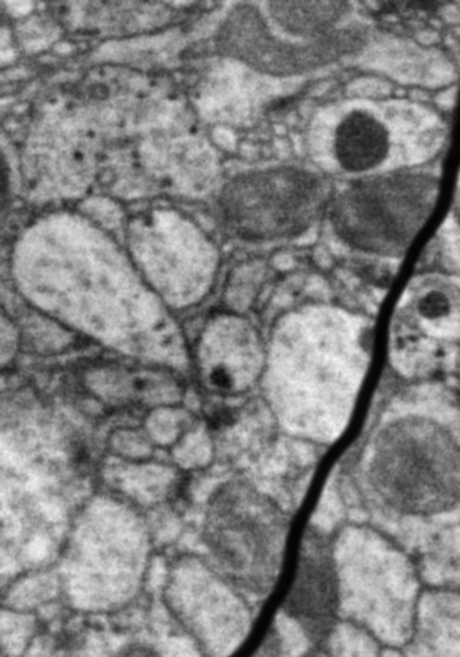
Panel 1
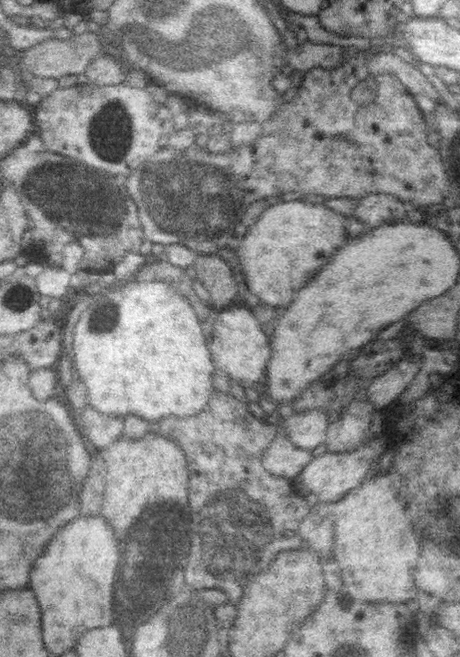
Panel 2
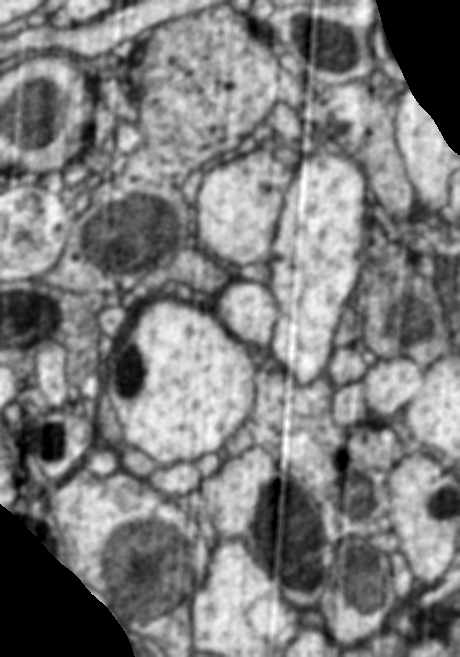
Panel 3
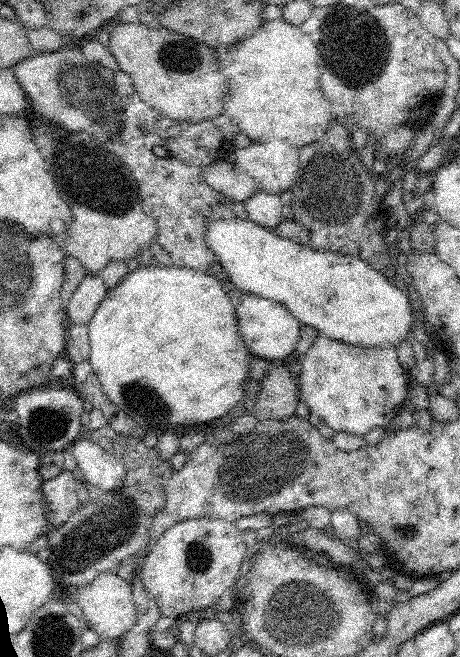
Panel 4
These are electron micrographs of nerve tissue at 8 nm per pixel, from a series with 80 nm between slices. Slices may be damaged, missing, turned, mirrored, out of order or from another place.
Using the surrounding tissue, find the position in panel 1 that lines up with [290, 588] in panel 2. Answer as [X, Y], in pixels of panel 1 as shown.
[195, 593]

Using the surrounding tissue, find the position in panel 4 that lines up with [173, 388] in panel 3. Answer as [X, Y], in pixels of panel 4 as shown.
[149, 343]

